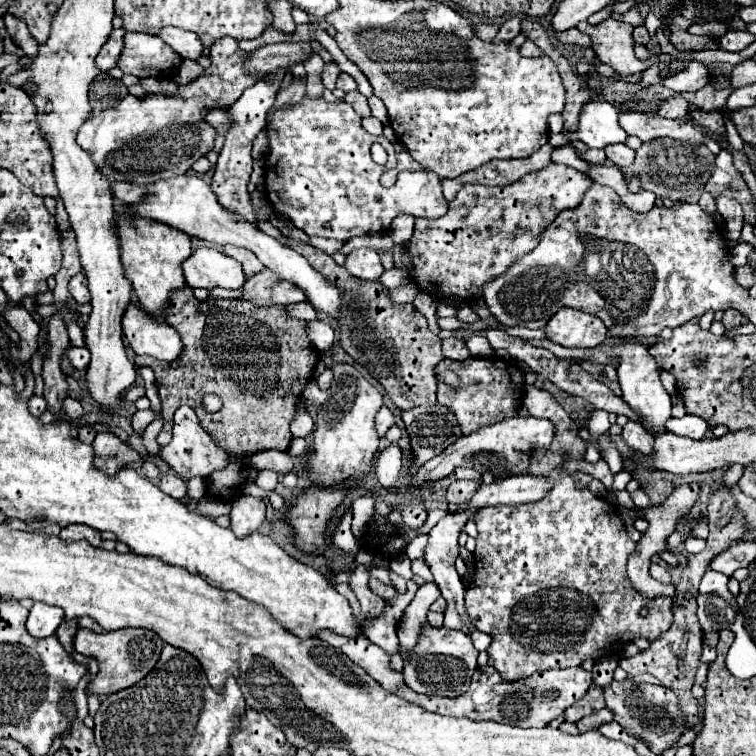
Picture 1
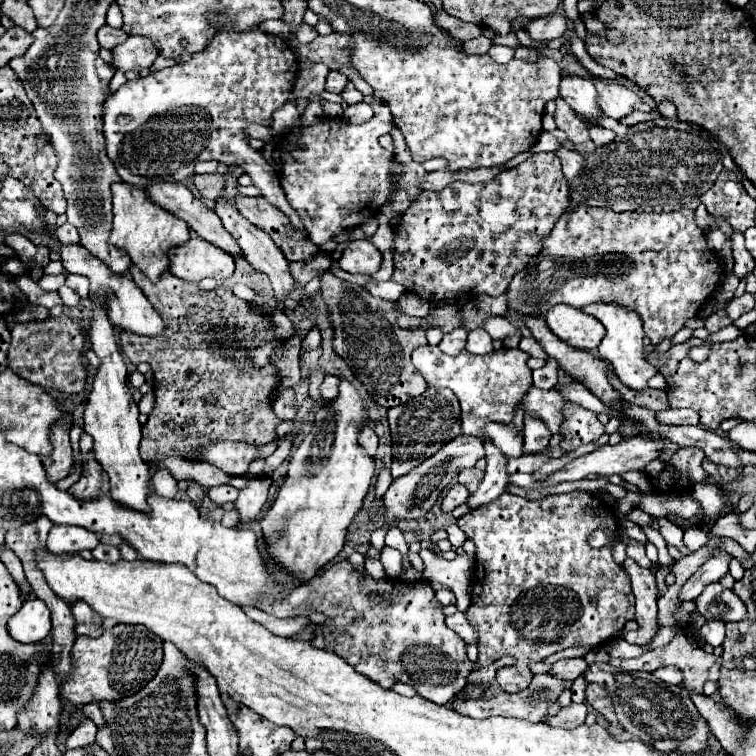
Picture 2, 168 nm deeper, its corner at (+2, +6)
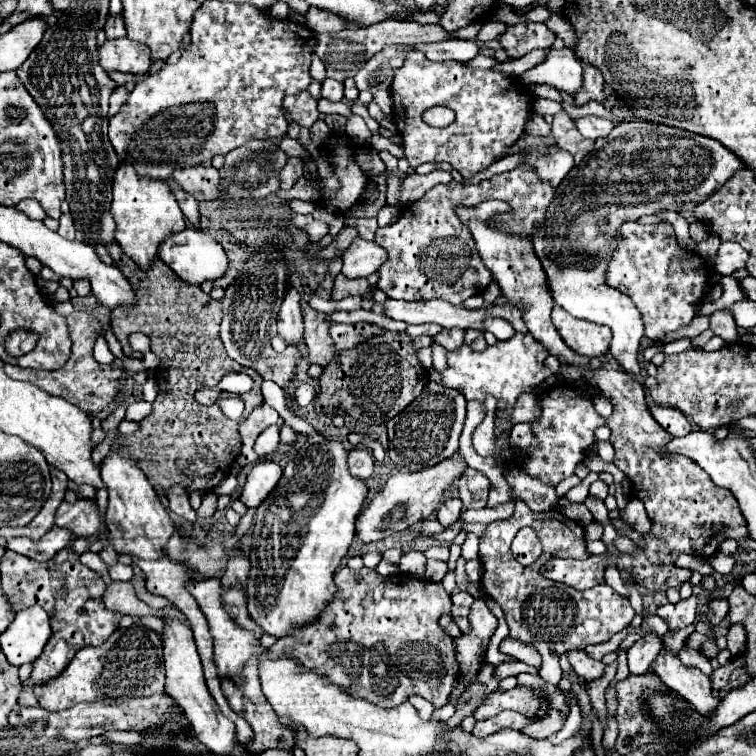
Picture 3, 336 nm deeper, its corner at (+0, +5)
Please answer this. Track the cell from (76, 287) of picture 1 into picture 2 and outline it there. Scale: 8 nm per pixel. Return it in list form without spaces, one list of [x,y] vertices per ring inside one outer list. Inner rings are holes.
[[[66,275],[66,285],[70,287],[70,289],[74,289],[78,295],[80,295],[80,299],[88,299],[90,297],[90,281],[88,281],[88,277],[84,277],[84,275]]]

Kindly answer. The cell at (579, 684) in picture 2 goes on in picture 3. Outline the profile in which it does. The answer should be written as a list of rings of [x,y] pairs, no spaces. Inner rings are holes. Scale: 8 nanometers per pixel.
[[[572,702],[569,708],[570,712],[562,729],[548,738],[550,741],[556,741],[556,744],[560,744],[567,738],[575,735],[582,722],[582,716],[577,702]]]

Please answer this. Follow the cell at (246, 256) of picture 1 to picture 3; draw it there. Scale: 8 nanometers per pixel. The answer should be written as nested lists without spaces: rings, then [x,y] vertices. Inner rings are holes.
[[[176,188],[174,190],[174,196],[176,196],[176,202],[180,204],[180,210],[184,212],[186,220],[190,224],[198,226],[198,202],[190,194],[186,194],[182,188]]]

